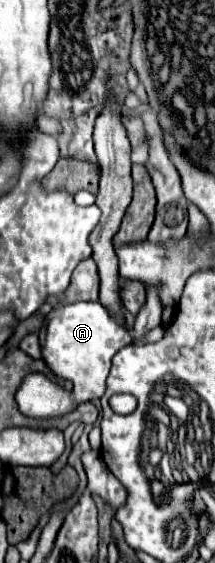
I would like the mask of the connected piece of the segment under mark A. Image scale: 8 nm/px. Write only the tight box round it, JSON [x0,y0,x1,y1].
[39,301,131,401]

